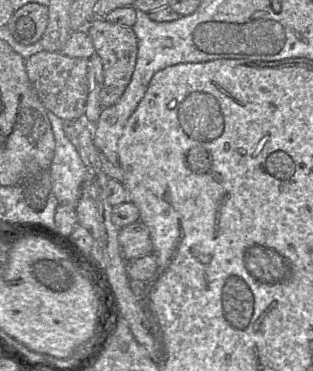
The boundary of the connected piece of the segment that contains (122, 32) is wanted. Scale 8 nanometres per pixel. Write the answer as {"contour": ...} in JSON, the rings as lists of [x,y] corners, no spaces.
{"contour":[[[94,18],[86,27],[90,35],[95,53],[103,64],[103,85],[100,91],[100,104],[102,109],[116,104],[128,87],[135,69],[138,44],[132,27],[111,23],[103,18]]]}

